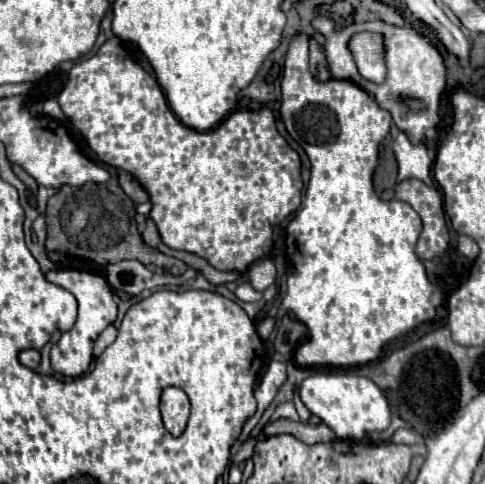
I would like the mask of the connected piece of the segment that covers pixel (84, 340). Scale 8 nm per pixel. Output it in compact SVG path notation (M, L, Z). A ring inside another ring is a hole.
M70 269L70 271L48 271L46 279L50 283L60 285L66 291L70 291L78 301L78 321L76 321L76 325L70 331L62 333L60 341L52 347L52 353L50 353L50 361L52 361L54 371L58 371L66 377L78 377L84 371L88 371L88 365L92 361L92 349L94 349L94 343L96 343L98 335L108 325L112 325L116 321L116 303L114 303L114 297L112 297L112 291L110 291L108 283L100 275Z

